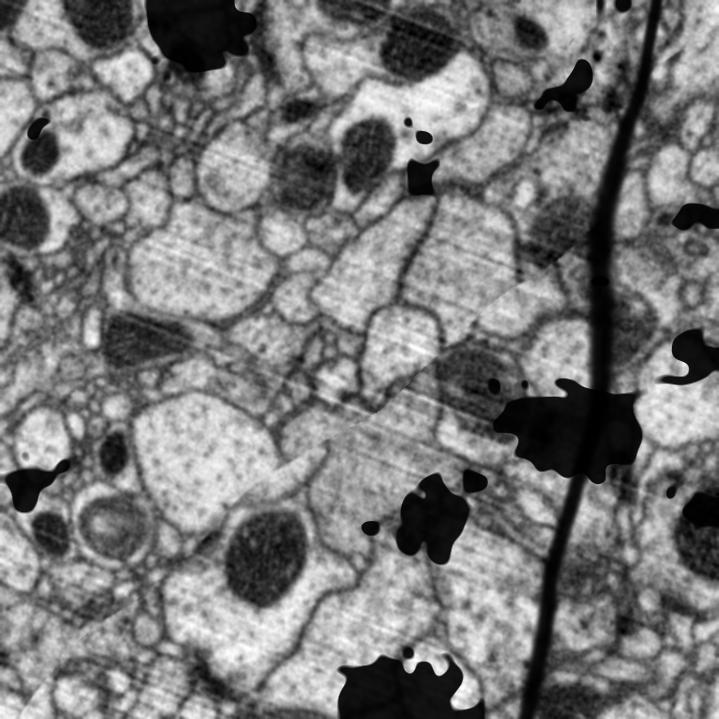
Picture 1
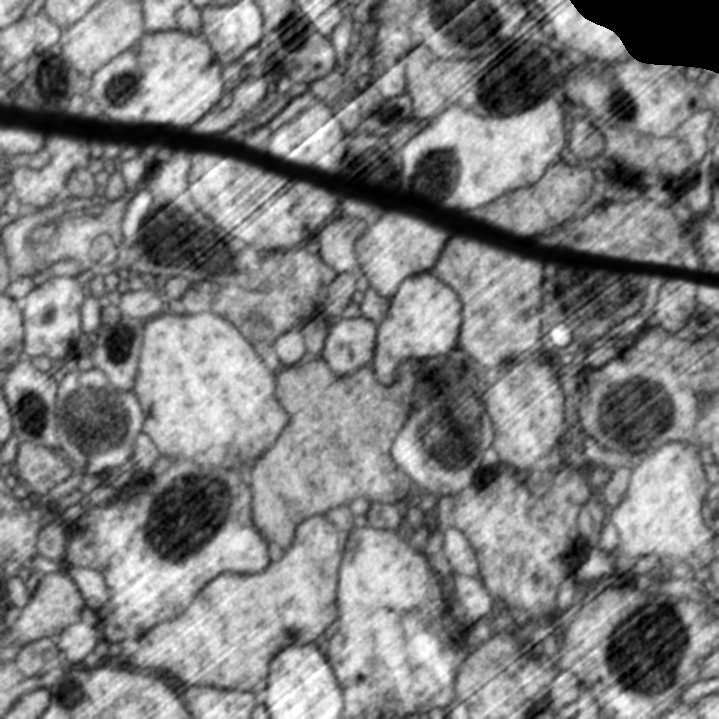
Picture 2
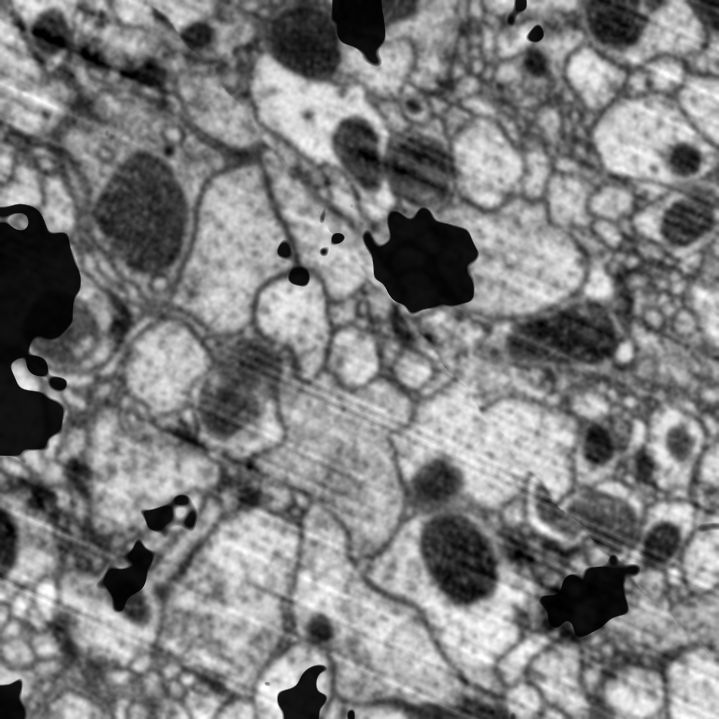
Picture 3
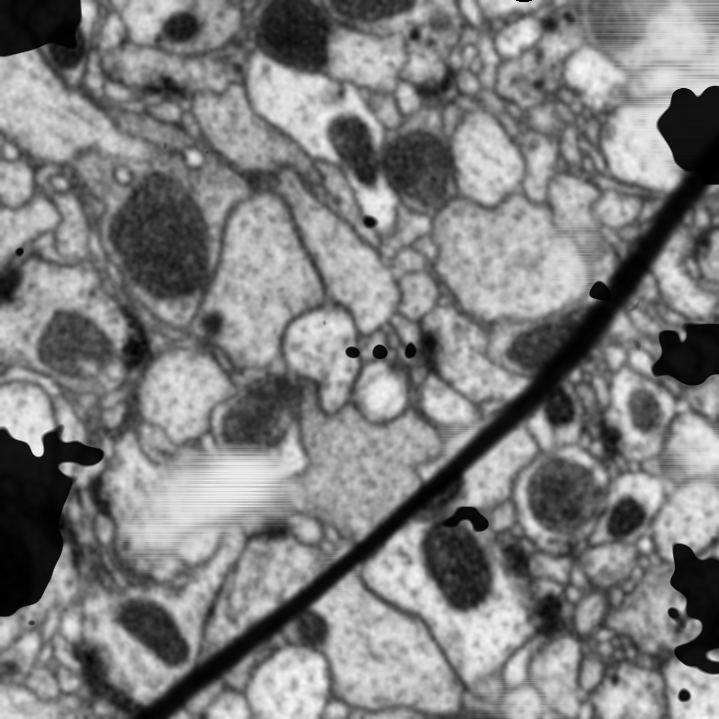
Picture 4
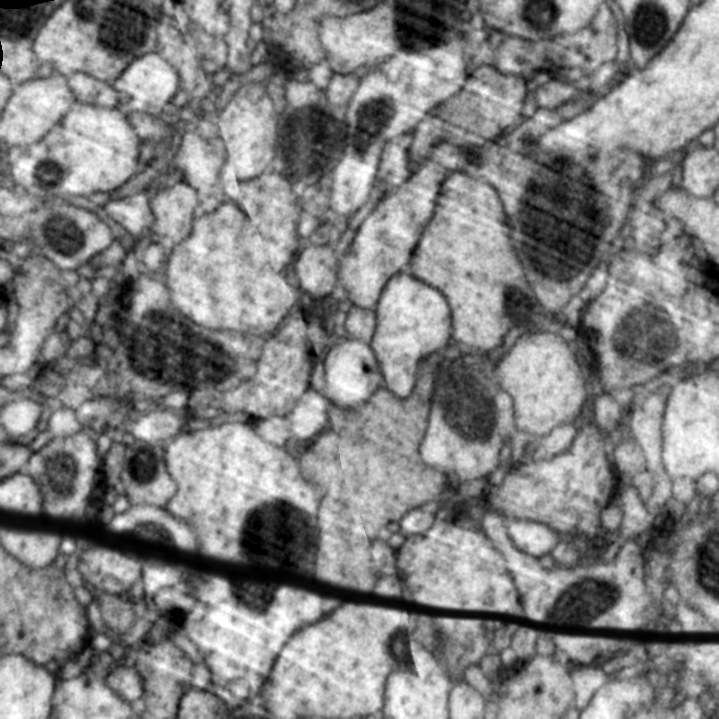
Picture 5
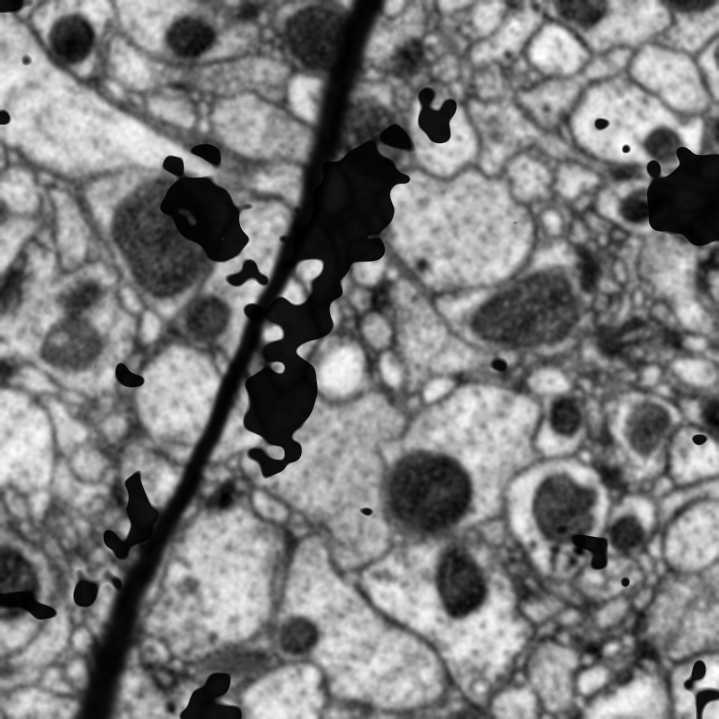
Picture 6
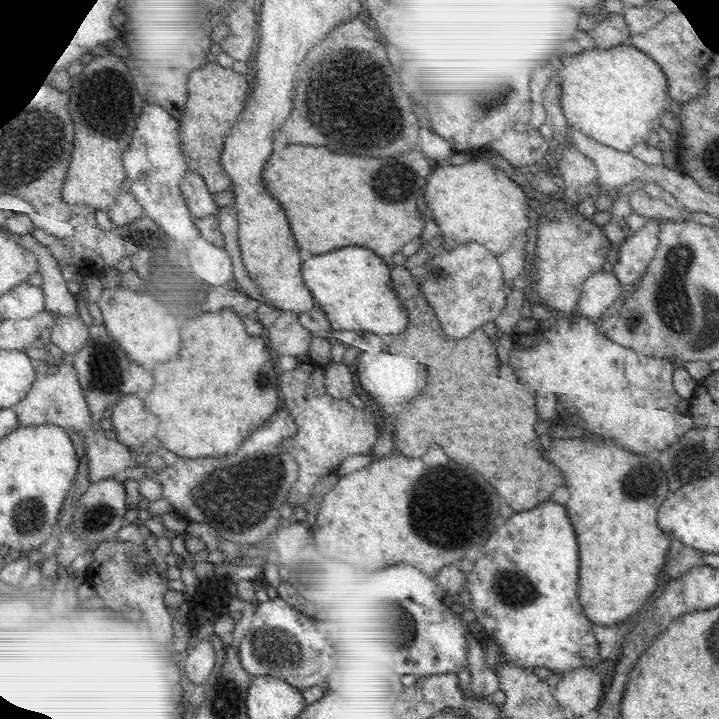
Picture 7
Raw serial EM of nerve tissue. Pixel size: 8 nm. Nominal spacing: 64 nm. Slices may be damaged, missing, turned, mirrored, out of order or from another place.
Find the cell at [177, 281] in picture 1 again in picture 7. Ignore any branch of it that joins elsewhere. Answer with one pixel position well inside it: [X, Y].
[221, 386]

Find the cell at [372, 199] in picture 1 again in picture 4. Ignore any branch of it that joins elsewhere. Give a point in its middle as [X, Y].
[340, 200]

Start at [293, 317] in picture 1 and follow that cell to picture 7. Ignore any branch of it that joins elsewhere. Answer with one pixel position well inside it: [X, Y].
[288, 336]

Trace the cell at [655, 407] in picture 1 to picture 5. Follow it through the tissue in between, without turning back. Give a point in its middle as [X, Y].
[703, 431]

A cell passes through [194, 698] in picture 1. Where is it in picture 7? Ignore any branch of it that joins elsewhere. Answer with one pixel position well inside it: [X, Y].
[578, 692]

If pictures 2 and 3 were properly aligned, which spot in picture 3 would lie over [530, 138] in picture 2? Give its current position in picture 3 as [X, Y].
[279, 89]

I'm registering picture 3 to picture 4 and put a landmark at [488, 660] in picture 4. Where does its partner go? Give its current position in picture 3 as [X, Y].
[484, 654]

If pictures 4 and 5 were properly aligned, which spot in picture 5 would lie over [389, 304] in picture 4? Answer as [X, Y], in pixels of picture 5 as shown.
[340, 280]

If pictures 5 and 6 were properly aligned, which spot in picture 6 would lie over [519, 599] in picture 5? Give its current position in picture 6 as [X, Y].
[158, 587]

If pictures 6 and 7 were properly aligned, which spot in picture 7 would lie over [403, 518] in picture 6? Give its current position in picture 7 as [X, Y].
[482, 504]

